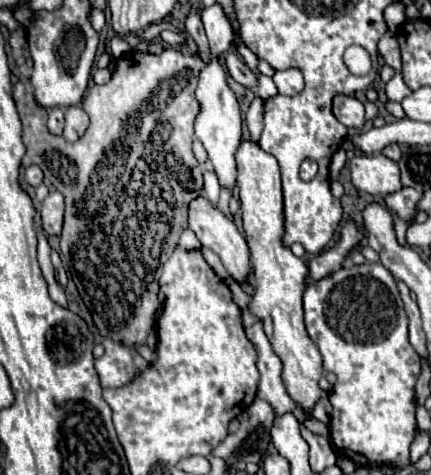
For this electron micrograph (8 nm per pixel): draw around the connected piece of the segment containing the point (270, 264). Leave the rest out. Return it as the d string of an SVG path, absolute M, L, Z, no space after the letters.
M242 141L242 145L238 147L236 153L236 163L238 163L238 189L240 189L240 209L242 209L242 221L244 221L244 233L246 233L246 241L250 247L250 255L252 255L252 269L254 269L254 283L256 283L256 293L252 297L250 306L242 310L242 323L244 328L250 327L257 320L262 321L264 325L264 333L268 335L274 353L280 357L284 369L282 369L282 379L286 385L286 391L290 393L290 397L294 401L298 401L298 405L302 405L302 409L310 409L314 407L314 401L318 401L318 397L328 395L326 391L322 391L318 387L318 379L322 377L322 355L318 353L318 347L314 345L314 341L308 337L306 327L304 327L304 317L302 317L302 293L306 289L306 277L308 277L308 265L296 257L290 247L284 247L282 237L284 237L284 197L282 197L282 185L280 185L280 169L278 169L278 161L262 151L256 143L252 141Z

